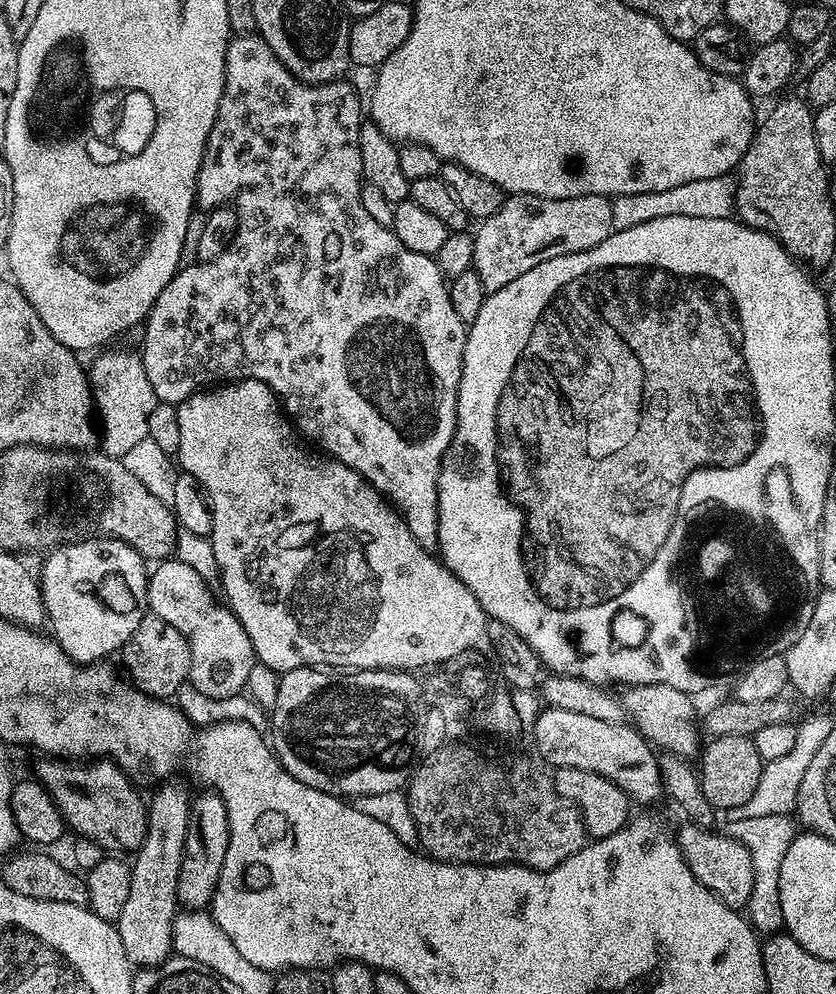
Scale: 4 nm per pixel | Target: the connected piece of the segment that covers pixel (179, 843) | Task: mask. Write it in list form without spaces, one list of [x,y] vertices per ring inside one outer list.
[[[164,782],[159,785],[160,788],[152,796],[152,804],[147,805],[148,809],[148,833],[144,839],[144,845],[141,848],[136,849],[134,853],[134,859],[131,861],[130,867],[132,873],[130,874],[130,895],[126,897],[126,906],[122,906],[122,914],[117,920],[114,921],[118,934],[122,938],[122,946],[126,950],[128,955],[128,963],[133,966],[139,966],[140,968],[155,968],[156,965],[168,959],[173,955],[174,949],[172,947],[172,924],[176,921],[176,913],[178,911],[178,901],[176,898],[176,891],[178,890],[178,870],[182,866],[182,850],[184,849],[184,843],[186,842],[186,830],[188,829],[188,810],[190,807],[190,795],[180,784],[172,784],[173,782]]]

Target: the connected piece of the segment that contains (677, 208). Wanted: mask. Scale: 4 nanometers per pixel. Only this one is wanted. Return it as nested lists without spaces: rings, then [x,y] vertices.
[[[729,174],[718,178],[698,178],[698,182],[682,182],[682,186],[674,186],[674,190],[658,190],[646,194],[622,194],[612,200],[610,210],[612,231],[630,230],[630,226],[638,226],[654,218],[670,218],[671,216],[729,219],[736,211],[737,183],[737,177]]]

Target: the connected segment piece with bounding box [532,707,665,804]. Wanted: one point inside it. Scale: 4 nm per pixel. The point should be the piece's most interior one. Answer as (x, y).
(618, 751)

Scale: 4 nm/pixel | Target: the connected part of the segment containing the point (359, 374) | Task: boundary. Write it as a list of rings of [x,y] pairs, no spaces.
[[[233,35],[231,39],[229,39],[228,49],[226,50],[224,89],[222,90],[222,98],[218,102],[218,114],[214,118],[214,126],[210,130],[208,141],[204,147],[202,166],[198,170],[198,178],[196,179],[196,202],[197,205],[204,210],[231,205],[234,202],[237,214],[236,237],[233,238],[233,242],[228,246],[228,249],[218,258],[214,258],[205,264],[193,262],[181,267],[174,279],[166,286],[166,290],[162,290],[162,294],[158,294],[158,298],[152,303],[151,312],[149,312],[146,317],[146,323],[143,325],[143,328],[145,328],[142,357],[146,375],[150,380],[150,385],[153,387],[154,394],[160,402],[165,404],[175,404],[178,406],[183,400],[190,398],[196,392],[207,389],[209,386],[219,385],[221,382],[261,380],[262,383],[269,384],[272,391],[280,397],[281,405],[288,419],[292,421],[297,433],[304,438],[309,436],[309,438],[313,440],[311,443],[315,445],[317,449],[323,450],[331,459],[340,460],[346,466],[354,469],[358,474],[362,474],[362,478],[366,478],[374,485],[381,496],[383,496],[397,512],[403,515],[410,534],[414,534],[417,542],[423,544],[425,548],[432,550],[435,549],[438,544],[436,539],[436,535],[438,534],[438,486],[436,483],[438,482],[438,474],[440,473],[440,464],[444,460],[444,456],[448,453],[448,448],[452,445],[454,430],[456,429],[458,382],[462,378],[462,362],[464,361],[468,329],[462,322],[462,318],[458,318],[458,313],[455,312],[454,305],[450,302],[450,294],[448,293],[449,281],[446,279],[444,271],[436,265],[435,259],[426,254],[414,254],[414,250],[406,250],[406,246],[402,246],[402,242],[398,242],[398,238],[392,233],[391,228],[374,222],[374,218],[370,218],[370,214],[362,206],[362,202],[360,201],[362,198],[362,186],[366,181],[364,171],[362,170],[362,154],[360,153],[360,126],[362,123],[362,117],[360,117],[360,96],[356,93],[355,86],[347,84],[346,81],[347,79],[341,78],[331,80],[325,84],[304,84],[298,78],[294,78],[294,74],[290,74],[290,70],[286,70],[286,66],[282,66],[282,62],[278,62],[274,50],[270,50],[270,46],[266,46],[266,42],[260,35]]]

